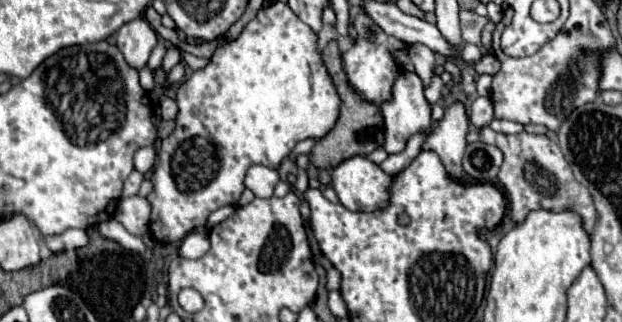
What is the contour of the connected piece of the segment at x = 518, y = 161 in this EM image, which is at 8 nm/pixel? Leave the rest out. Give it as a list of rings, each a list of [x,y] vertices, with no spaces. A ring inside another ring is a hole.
[[[483,127],[481,131],[481,141],[495,145],[503,151],[503,165],[497,175],[499,187],[503,189],[507,201],[509,201],[509,215],[515,223],[525,221],[525,217],[533,209],[549,209],[549,211],[575,211],[581,221],[583,229],[591,235],[597,211],[591,199],[591,193],[573,177],[573,171],[569,163],[565,161],[559,145],[549,139],[547,135],[535,135],[535,133],[517,133],[517,135],[503,135],[495,133],[491,127]]]

